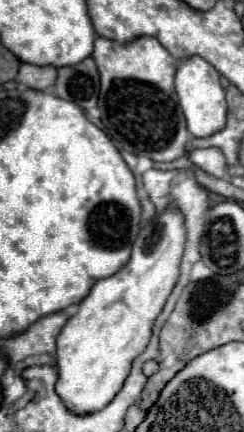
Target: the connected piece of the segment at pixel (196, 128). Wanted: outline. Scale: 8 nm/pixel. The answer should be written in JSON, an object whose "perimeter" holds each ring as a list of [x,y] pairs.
{"perimeter":[[[190,56],[190,58],[180,60],[178,70],[176,70],[176,94],[178,94],[178,102],[186,116],[188,130],[192,136],[206,138],[206,136],[214,134],[216,130],[224,128],[226,100],[224,100],[224,88],[220,84],[220,74],[204,58]]]}

